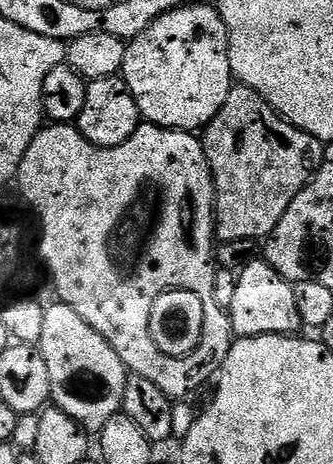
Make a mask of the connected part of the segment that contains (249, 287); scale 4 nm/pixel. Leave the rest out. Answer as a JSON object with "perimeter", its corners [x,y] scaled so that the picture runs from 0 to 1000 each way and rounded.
{"perimeter":[[[763,556],[721,580],[706,642],[685,664],[703,718],[730,724],[865,724],[907,713],[898,668],[886,662],[880,614],[850,601],[793,558]]]}

